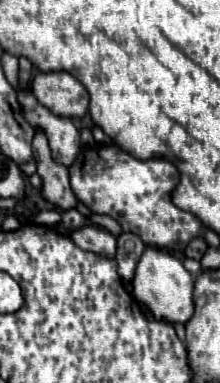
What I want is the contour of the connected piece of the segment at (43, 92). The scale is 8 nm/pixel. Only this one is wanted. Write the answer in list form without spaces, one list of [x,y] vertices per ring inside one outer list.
[[[40,72],[32,82],[32,94],[52,114],[64,118],[82,118],[90,104],[84,84],[68,72]]]

